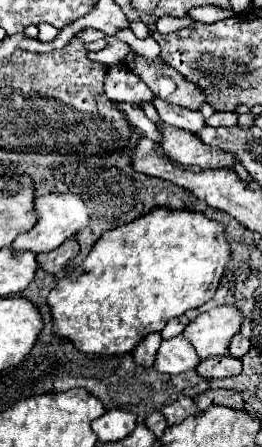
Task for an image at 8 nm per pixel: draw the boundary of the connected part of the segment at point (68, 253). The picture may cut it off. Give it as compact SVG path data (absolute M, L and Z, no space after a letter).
M68 238L68 240L66 240L62 246L58 246L56 250L38 254L36 258L38 258L38 264L40 264L42 270L46 270L46 272L50 272L50 274L58 274L58 272L62 272L62 270L68 266L68 262L70 262L78 252L80 252L80 246L78 246L76 238Z

